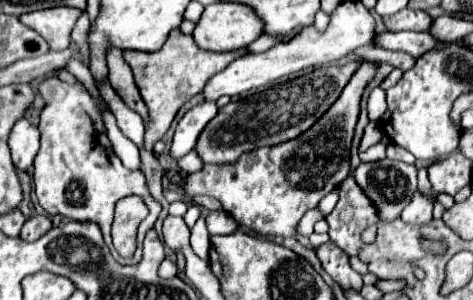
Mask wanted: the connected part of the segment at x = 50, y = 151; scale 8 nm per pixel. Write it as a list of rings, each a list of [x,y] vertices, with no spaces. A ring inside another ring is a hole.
[[[58,77],[40,83],[38,93],[44,97],[46,107],[40,115],[40,151],[34,161],[34,187],[42,209],[50,215],[64,215],[76,221],[94,221],[104,235],[104,242],[111,254],[121,264],[137,264],[142,257],[142,241],[148,229],[154,227],[162,205],[150,195],[142,171],[126,169],[114,155],[112,145],[106,137],[102,113],[96,101],[88,95],[82,83],[68,85]],[[126,195],[142,195],[148,203],[148,217],[138,227],[138,249],[131,258],[123,258],[117,253],[110,237],[110,225],[114,219],[114,205]]]

